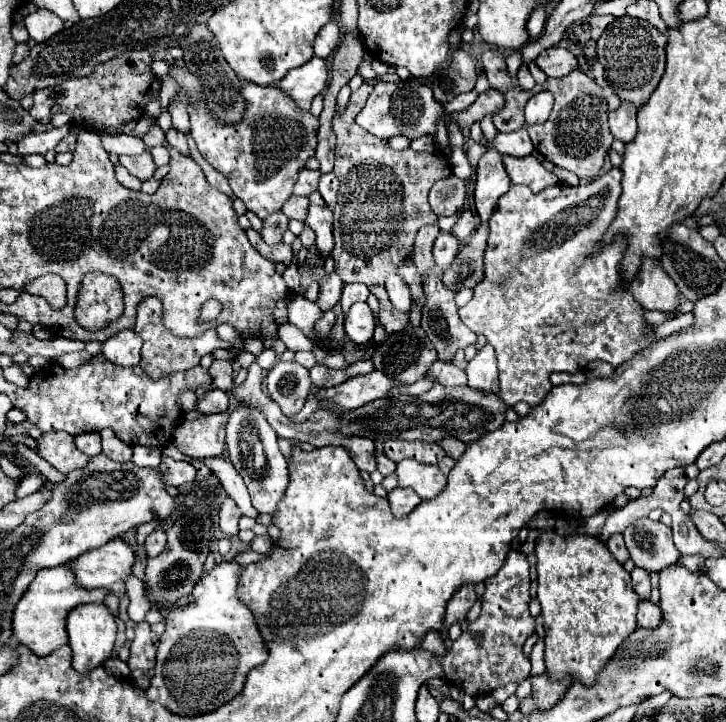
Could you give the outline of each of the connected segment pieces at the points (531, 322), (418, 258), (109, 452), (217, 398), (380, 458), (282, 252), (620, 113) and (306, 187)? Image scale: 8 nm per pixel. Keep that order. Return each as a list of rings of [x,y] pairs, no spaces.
[[[612,168],[610,172],[606,172],[604,176],[592,180],[590,184],[578,184],[578,186],[566,186],[566,184],[556,184],[556,186],[548,186],[544,188],[540,194],[534,194],[530,188],[526,186],[518,186],[512,184],[510,190],[498,200],[498,210],[494,212],[492,220],[490,220],[490,236],[488,236],[488,248],[484,254],[484,268],[486,268],[486,278],[482,280],[482,284],[478,284],[478,288],[474,288],[474,296],[472,300],[460,308],[460,320],[472,328],[476,334],[484,334],[488,338],[488,342],[494,346],[496,350],[496,358],[498,358],[498,372],[500,372],[500,400],[508,406],[514,406],[516,402],[528,402],[528,406],[536,406],[538,402],[544,400],[544,396],[550,392],[550,374],[552,372],[578,372],[580,368],[584,368],[588,362],[592,360],[604,360],[608,364],[612,364],[614,368],[620,366],[622,362],[630,360],[630,356],[634,356],[636,352],[644,350],[646,346],[650,346],[656,338],[644,338],[644,332],[648,328],[644,316],[642,316],[642,308],[638,306],[638,302],[630,296],[628,290],[618,288],[618,264],[628,248],[628,238],[616,234],[610,242],[604,244],[604,232],[610,228],[612,220],[616,218],[618,212],[618,198],[620,198],[620,180],[622,180],[622,170],[620,168]]]
[[[428,224],[428,226],[424,226],[416,232],[412,258],[414,258],[414,264],[418,266],[418,272],[422,272],[422,274],[426,274],[428,270],[434,268],[432,246],[434,246],[434,240],[436,240],[438,232],[440,232],[438,224]]]
[[[110,428],[100,430],[100,436],[102,436],[102,454],[106,454],[110,460],[128,462],[132,458],[132,448],[122,444]]]
[[[212,388],[208,394],[204,394],[200,400],[198,400],[198,406],[196,406],[200,412],[204,414],[212,414],[212,412],[228,412],[230,410],[230,398],[226,392],[218,390],[218,388]]]
[[[382,451],[376,454],[376,466],[377,470],[384,476],[387,477],[396,470],[396,463],[387,458]]]
[[[252,228],[246,230],[246,236],[248,236],[250,244],[252,244],[262,256],[266,256],[268,260],[272,260],[272,262],[284,262],[286,266],[292,262],[292,246],[290,246],[290,244],[280,242],[280,244],[270,246],[270,244],[266,244],[266,242],[262,240],[262,236],[260,236],[256,230],[252,230]]]
[[[622,102],[618,110],[608,114],[610,132],[614,138],[622,140],[624,144],[632,142],[636,136],[636,108],[632,104]]]
[[[302,168],[302,170],[298,172],[298,180],[296,180],[296,184],[294,184],[294,194],[298,194],[298,196],[308,196],[310,192],[316,190],[318,178],[320,178],[320,172],[318,172],[318,170]]]

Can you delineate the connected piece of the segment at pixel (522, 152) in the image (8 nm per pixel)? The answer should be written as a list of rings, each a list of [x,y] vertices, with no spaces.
[[[520,128],[516,132],[498,132],[498,136],[492,140],[492,146],[500,154],[508,154],[508,156],[526,156],[532,154],[534,150],[526,128]]]

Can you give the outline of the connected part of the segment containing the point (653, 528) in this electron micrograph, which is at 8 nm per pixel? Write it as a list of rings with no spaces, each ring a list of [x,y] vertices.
[[[640,518],[622,532],[626,548],[636,566],[646,568],[648,572],[674,564],[680,556],[678,548],[672,542],[672,530],[662,522],[650,518]]]

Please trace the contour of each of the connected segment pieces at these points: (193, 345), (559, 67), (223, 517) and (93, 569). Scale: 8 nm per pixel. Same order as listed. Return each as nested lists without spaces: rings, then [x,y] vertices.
[[[142,298],[138,302],[138,310],[136,310],[136,324],[134,324],[134,332],[142,338],[142,360],[140,360],[140,368],[152,378],[152,380],[160,380],[166,376],[172,376],[176,372],[184,372],[190,370],[194,366],[200,364],[200,358],[214,352],[216,348],[228,348],[230,342],[222,342],[216,336],[216,330],[204,332],[202,336],[196,338],[178,338],[168,334],[162,324],[160,324],[160,314],[162,314],[162,302],[158,298]]]
[[[552,46],[552,48],[544,50],[536,58],[536,64],[548,78],[562,78],[578,68],[576,56],[570,50],[560,48],[560,46]]]
[[[226,498],[220,506],[220,528],[222,528],[222,532],[228,536],[236,536],[239,532],[240,516],[242,514],[240,514],[238,506],[230,498]]]
[[[114,538],[66,564],[72,570],[76,584],[82,588],[108,588],[118,598],[124,596],[124,582],[134,564],[134,550]]]

